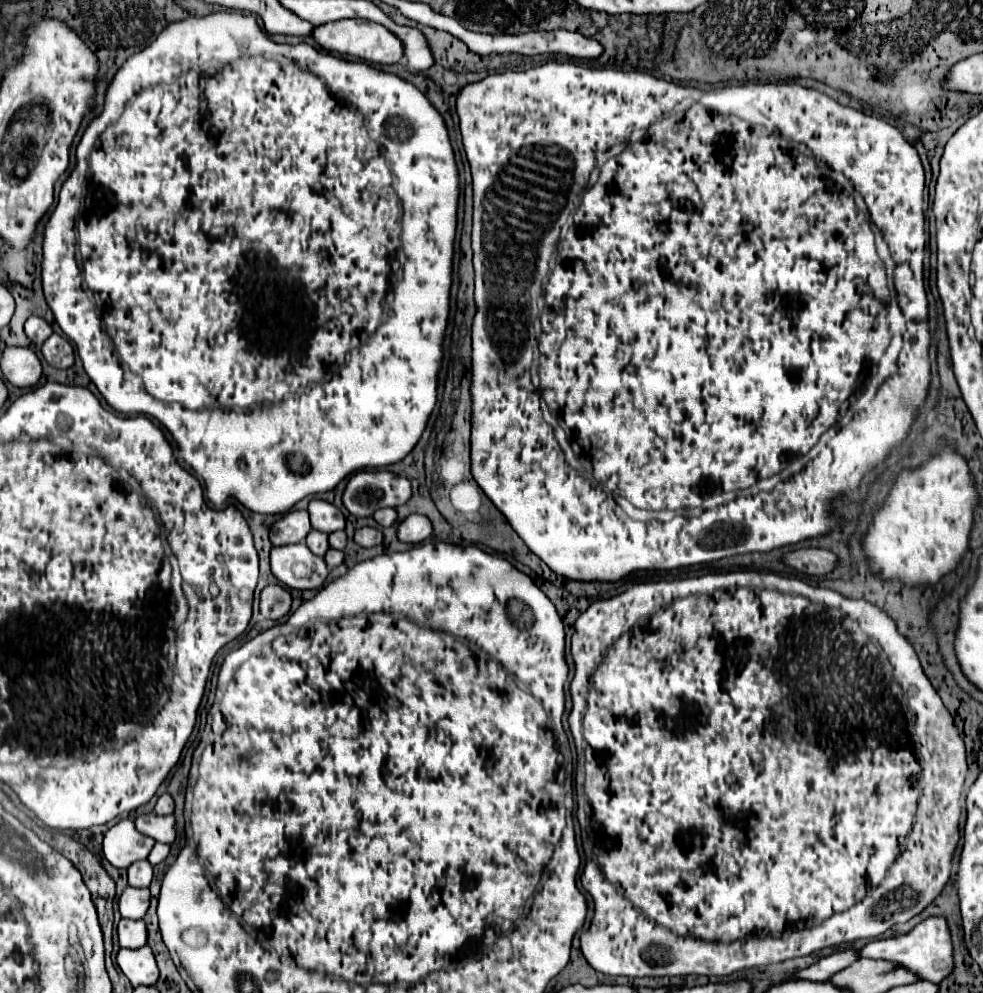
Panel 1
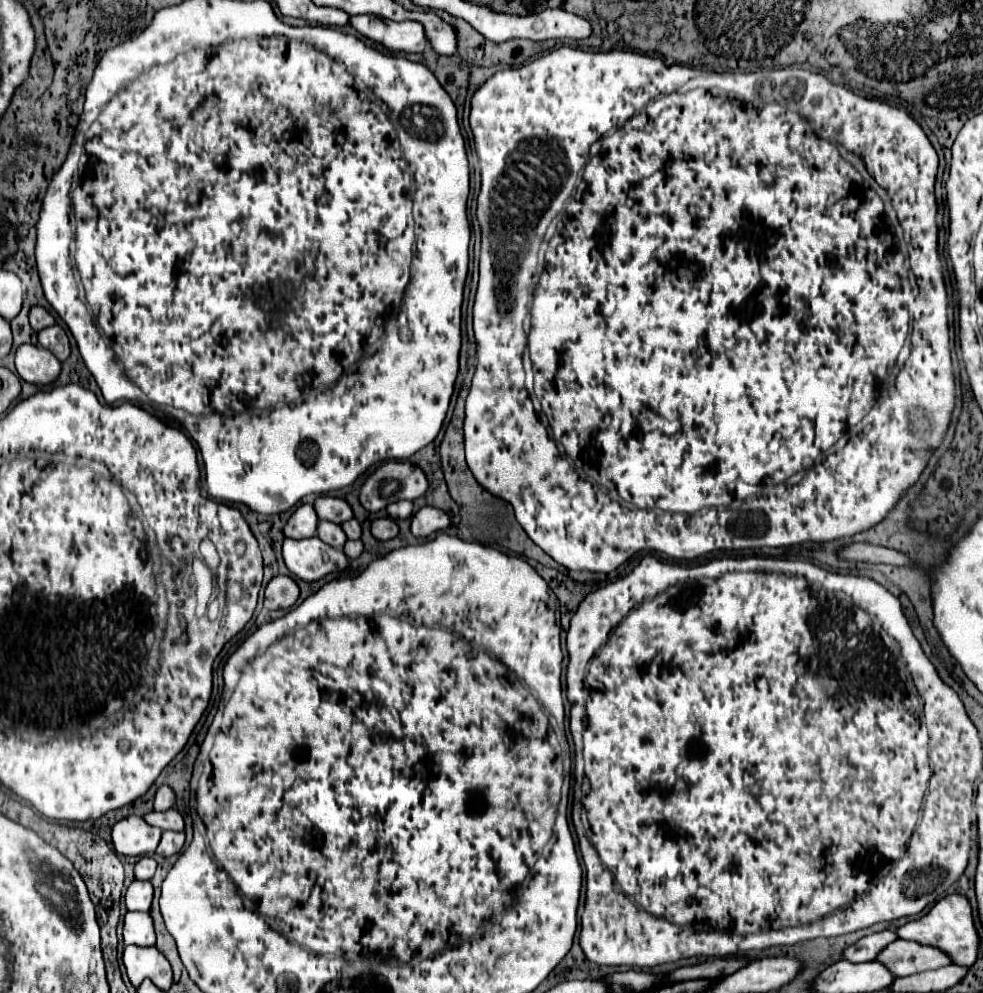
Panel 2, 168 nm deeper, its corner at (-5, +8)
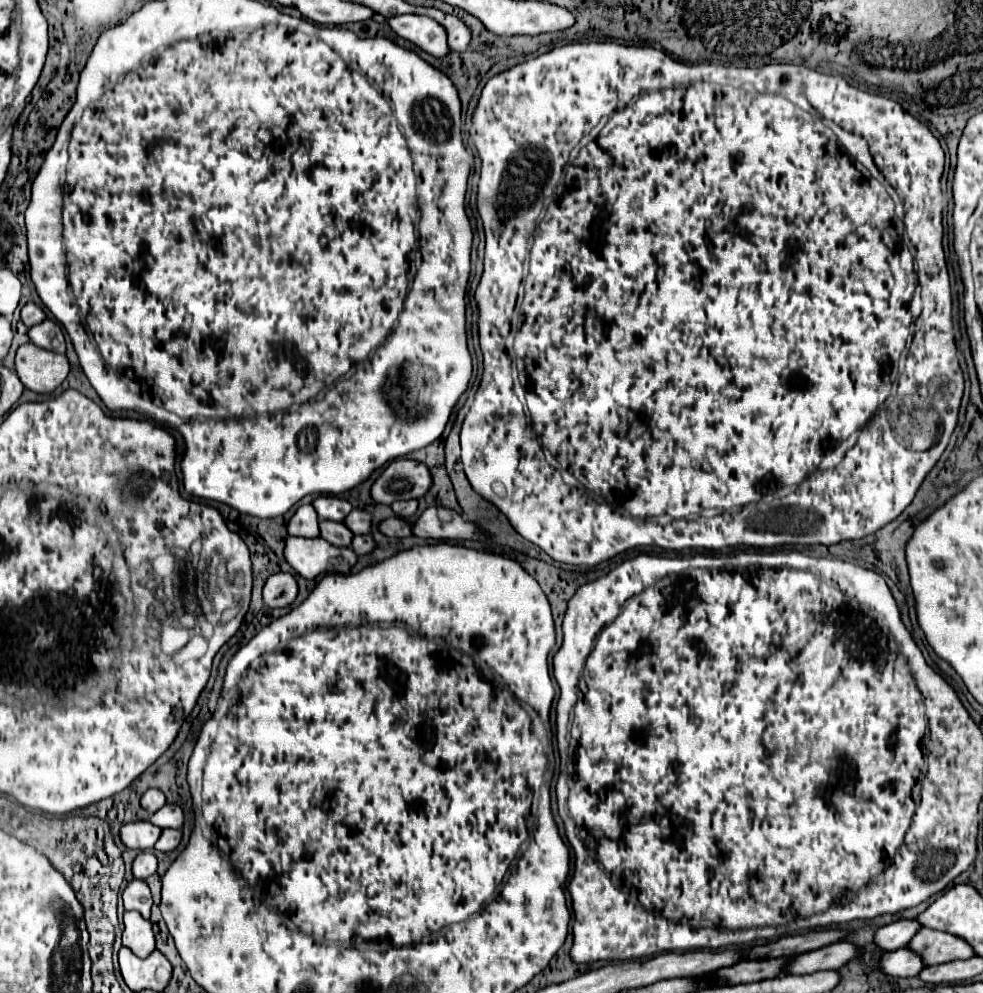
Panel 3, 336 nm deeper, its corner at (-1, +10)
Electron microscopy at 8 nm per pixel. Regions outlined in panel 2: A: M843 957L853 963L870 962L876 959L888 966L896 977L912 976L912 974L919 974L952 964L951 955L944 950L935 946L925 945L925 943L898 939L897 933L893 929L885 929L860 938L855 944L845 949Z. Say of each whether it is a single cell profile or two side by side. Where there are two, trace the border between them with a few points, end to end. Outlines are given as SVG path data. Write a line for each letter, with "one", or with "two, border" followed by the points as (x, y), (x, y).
A: two, border (898, 940), (887, 945), (877, 955), (877, 958)

